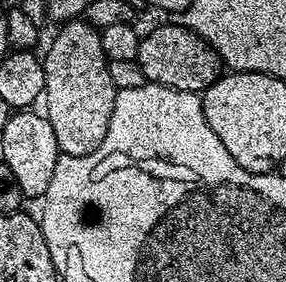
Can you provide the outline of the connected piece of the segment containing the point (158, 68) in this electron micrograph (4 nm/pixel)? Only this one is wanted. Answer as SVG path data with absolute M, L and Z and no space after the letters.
M182 23L163 24L144 35L139 41L138 63L150 83L182 92L202 94L221 75L219 55Z

